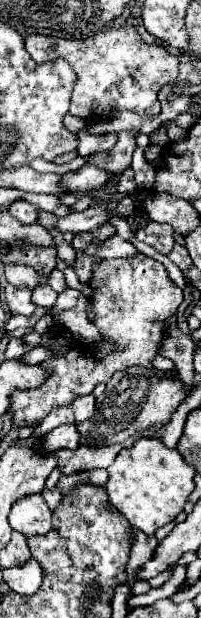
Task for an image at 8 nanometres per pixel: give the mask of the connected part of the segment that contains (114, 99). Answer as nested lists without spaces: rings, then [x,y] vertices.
[[[129,25],[121,29],[99,31],[85,41],[33,33],[25,39],[25,49],[35,61],[51,61],[63,57],[73,65],[77,83],[69,111],[71,115],[83,119],[87,125],[105,123],[123,111],[131,111],[141,117],[159,117],[161,103],[157,93],[165,81],[179,77],[179,59],[165,51],[161,45],[147,45]]]

